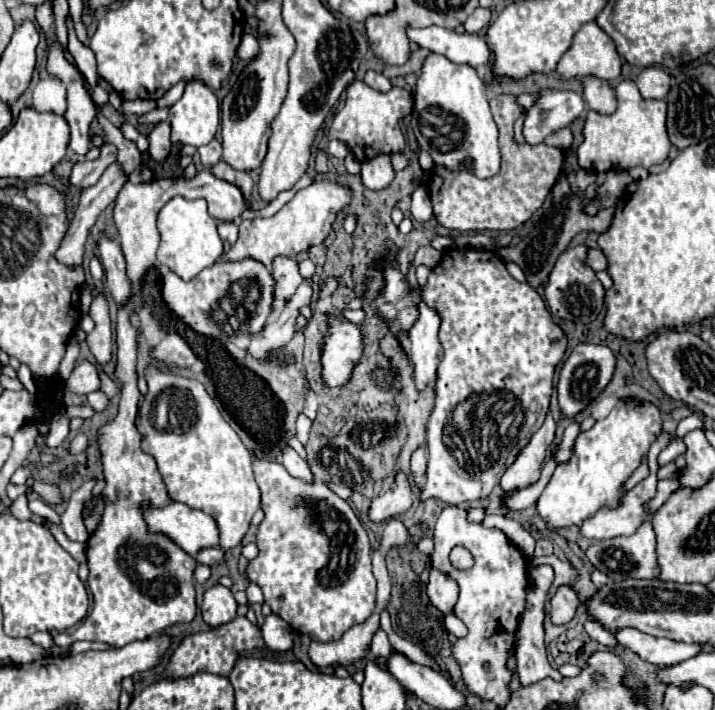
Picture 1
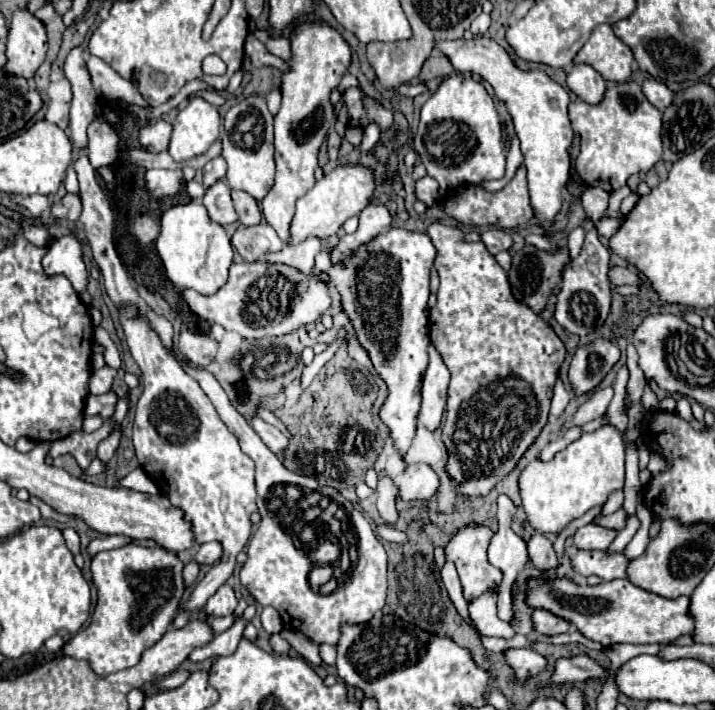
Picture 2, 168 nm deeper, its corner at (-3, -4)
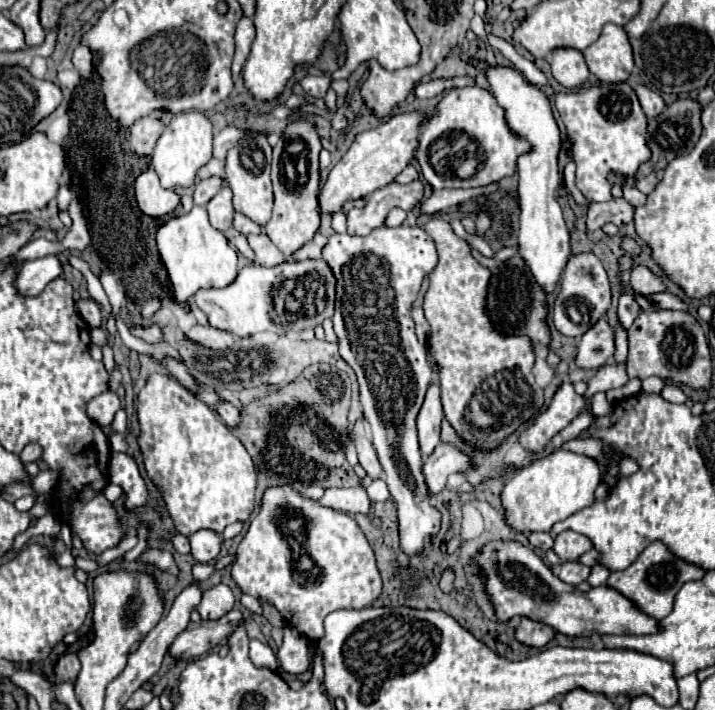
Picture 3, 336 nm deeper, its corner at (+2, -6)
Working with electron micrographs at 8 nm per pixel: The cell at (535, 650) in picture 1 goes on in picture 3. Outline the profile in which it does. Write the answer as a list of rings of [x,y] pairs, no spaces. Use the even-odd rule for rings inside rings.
[[[530,532],[528,540],[530,540],[530,544],[532,544],[534,548],[538,548],[540,552],[546,552],[546,550],[550,550],[550,548],[554,546],[554,538],[552,538],[550,534],[546,534],[546,532]]]

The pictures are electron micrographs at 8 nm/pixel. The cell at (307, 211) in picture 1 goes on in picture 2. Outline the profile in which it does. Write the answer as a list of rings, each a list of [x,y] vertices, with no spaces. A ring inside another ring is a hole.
[[[343,164],[325,174],[303,198],[297,200],[297,212],[291,224],[291,244],[299,244],[309,236],[327,238],[337,234],[341,224],[357,216],[375,194],[375,172],[363,164]]]

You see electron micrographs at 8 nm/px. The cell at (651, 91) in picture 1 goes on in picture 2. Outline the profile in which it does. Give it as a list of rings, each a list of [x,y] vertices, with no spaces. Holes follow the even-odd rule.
[[[647,78],[643,82],[643,94],[661,112],[673,102],[673,92],[665,84],[661,84],[661,82],[653,80],[653,78]]]

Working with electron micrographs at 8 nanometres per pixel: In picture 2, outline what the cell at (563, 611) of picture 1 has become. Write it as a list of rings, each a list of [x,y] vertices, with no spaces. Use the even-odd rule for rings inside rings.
[[[533,610],[531,614],[531,622],[533,622],[533,628],[543,634],[543,636],[555,636],[555,634],[563,634],[569,630],[569,622],[565,622],[563,618],[557,618],[553,616],[551,612],[547,610]]]

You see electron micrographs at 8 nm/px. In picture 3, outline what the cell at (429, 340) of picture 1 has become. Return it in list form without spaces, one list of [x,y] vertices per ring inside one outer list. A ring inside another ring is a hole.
[[[434,380],[428,386],[424,404],[422,404],[418,420],[416,420],[422,456],[430,456],[432,450],[438,446],[442,418],[444,418],[444,412],[442,412],[442,402],[440,402],[440,384]]]

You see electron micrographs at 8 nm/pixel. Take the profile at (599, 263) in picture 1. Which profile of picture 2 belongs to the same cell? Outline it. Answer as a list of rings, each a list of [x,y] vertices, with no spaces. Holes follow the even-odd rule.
[[[611,268],[611,270],[609,270],[609,280],[611,280],[611,284],[615,284],[615,286],[621,286],[621,284],[639,286],[639,284],[641,284],[639,276],[633,274],[633,272],[629,272],[627,268]]]

